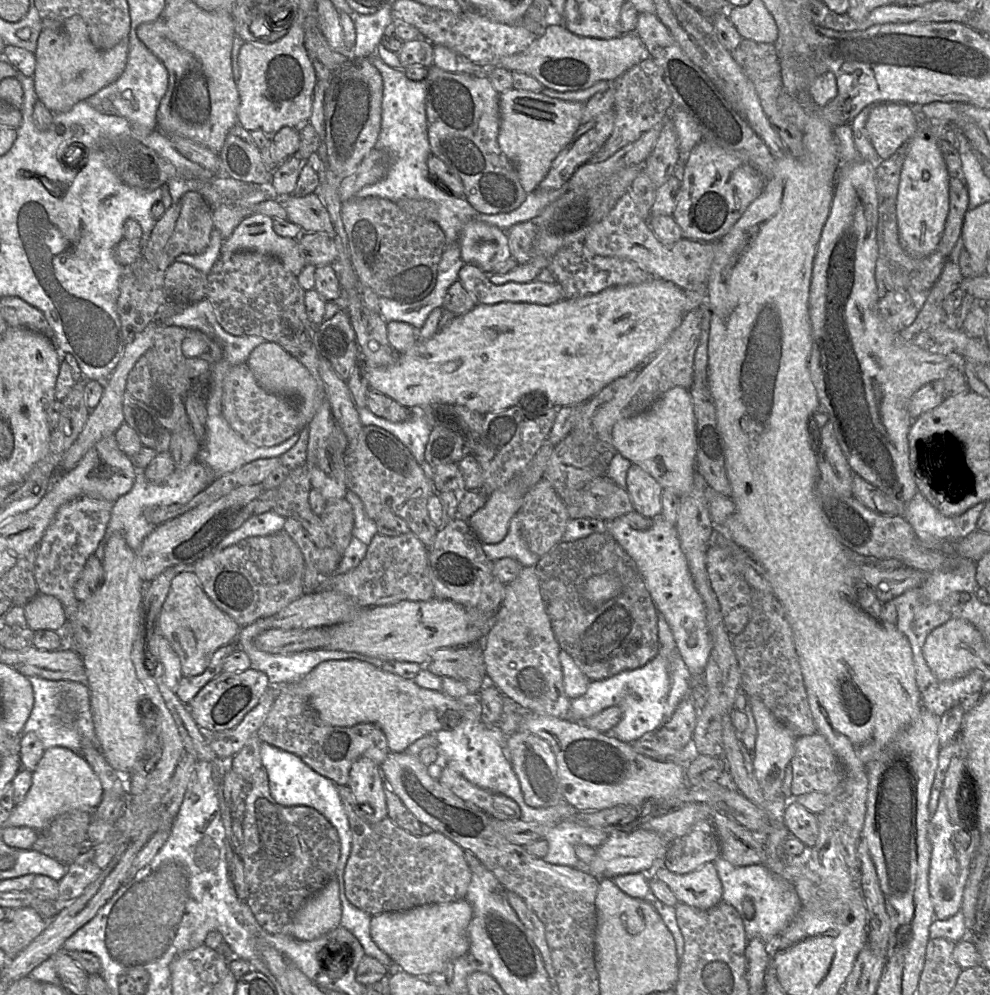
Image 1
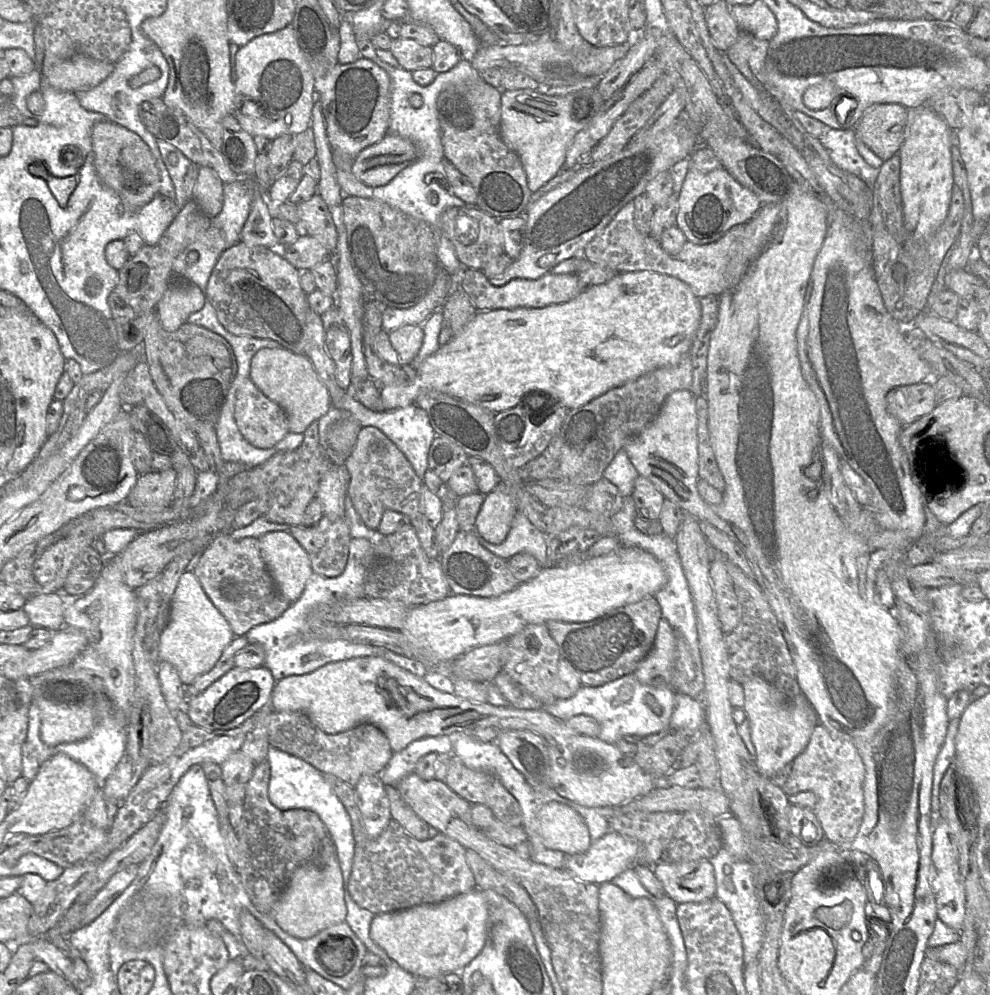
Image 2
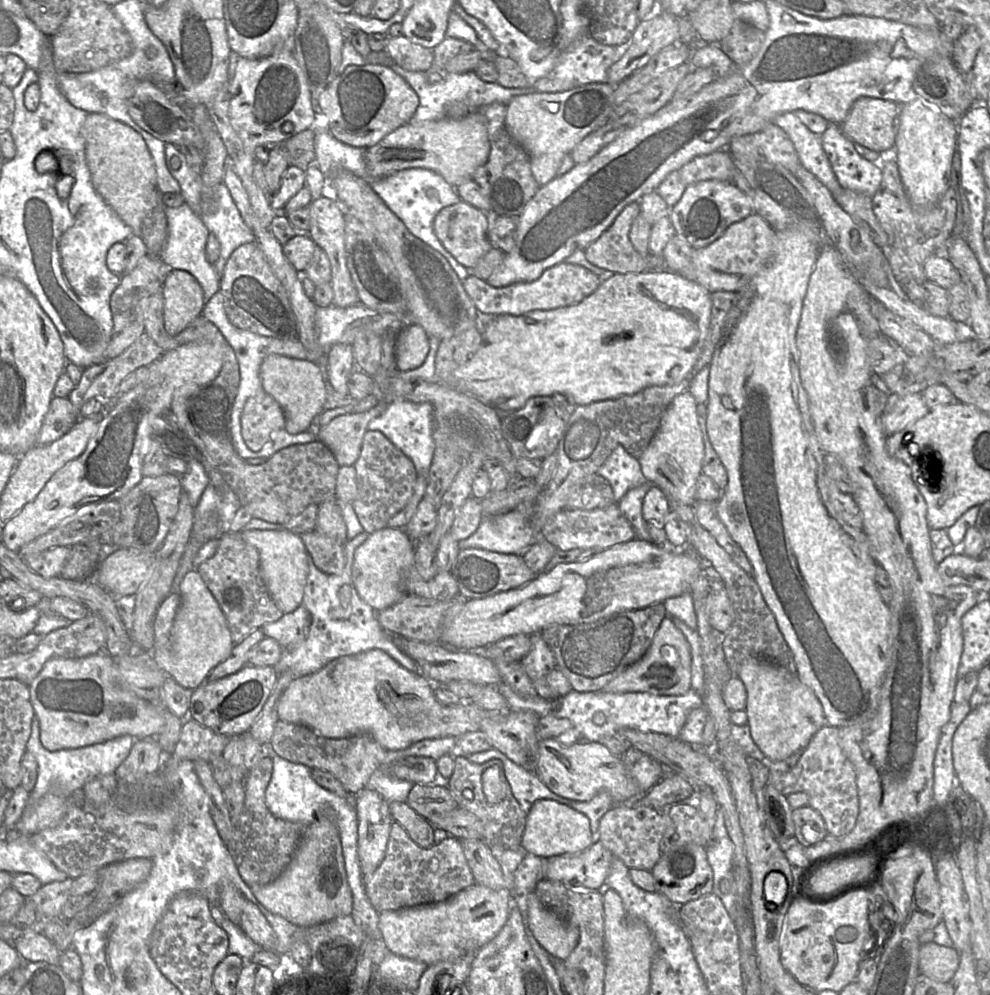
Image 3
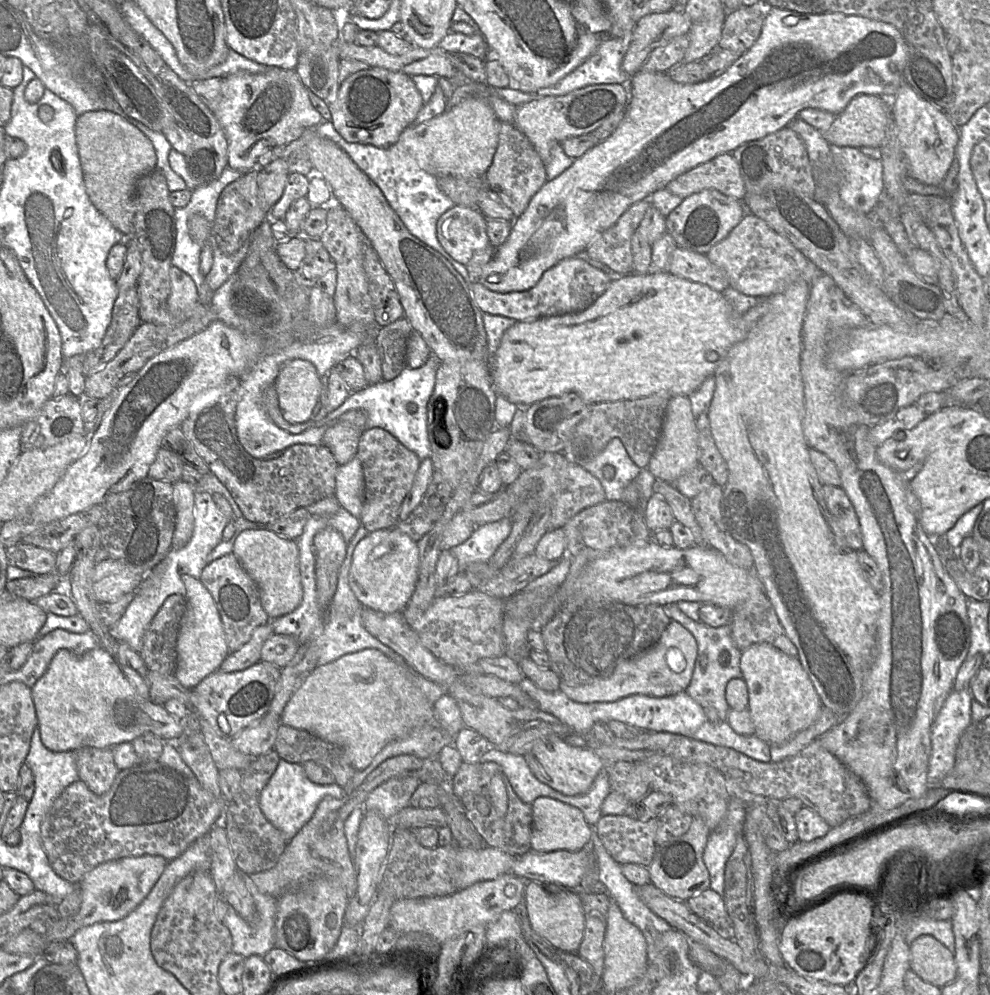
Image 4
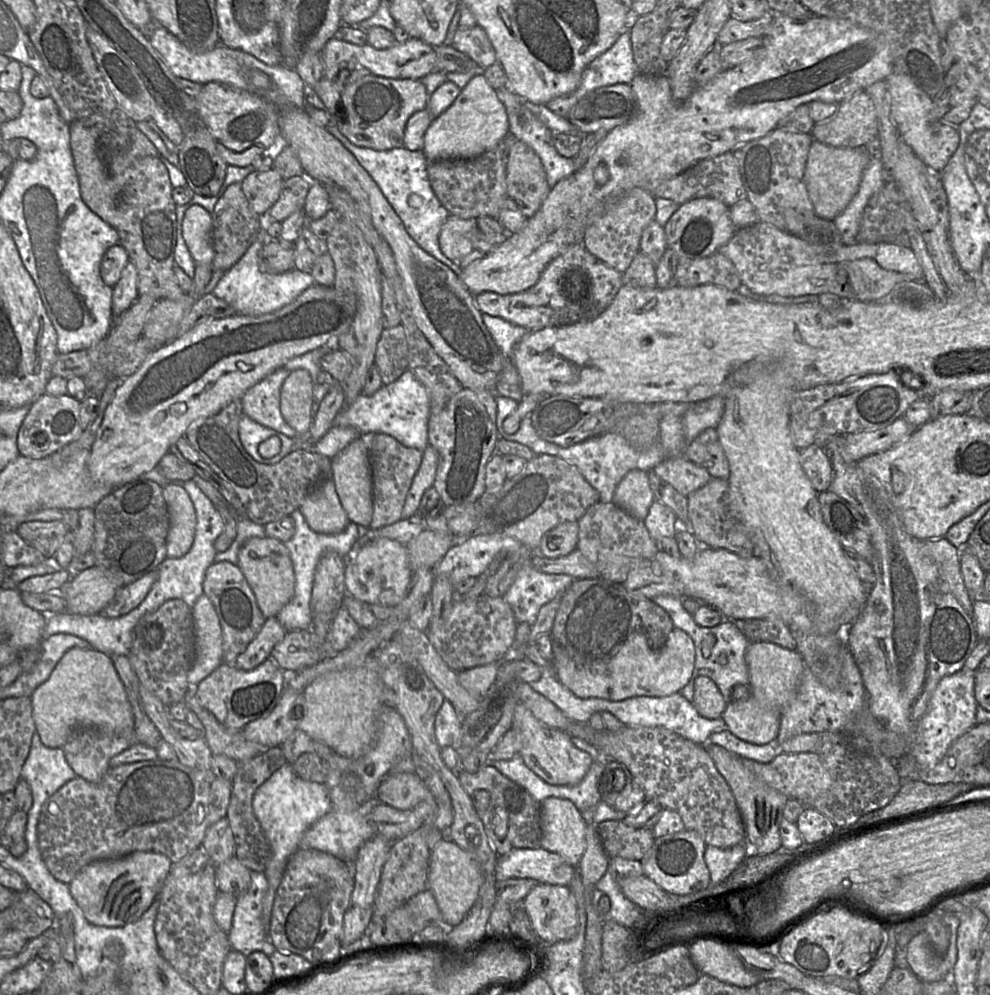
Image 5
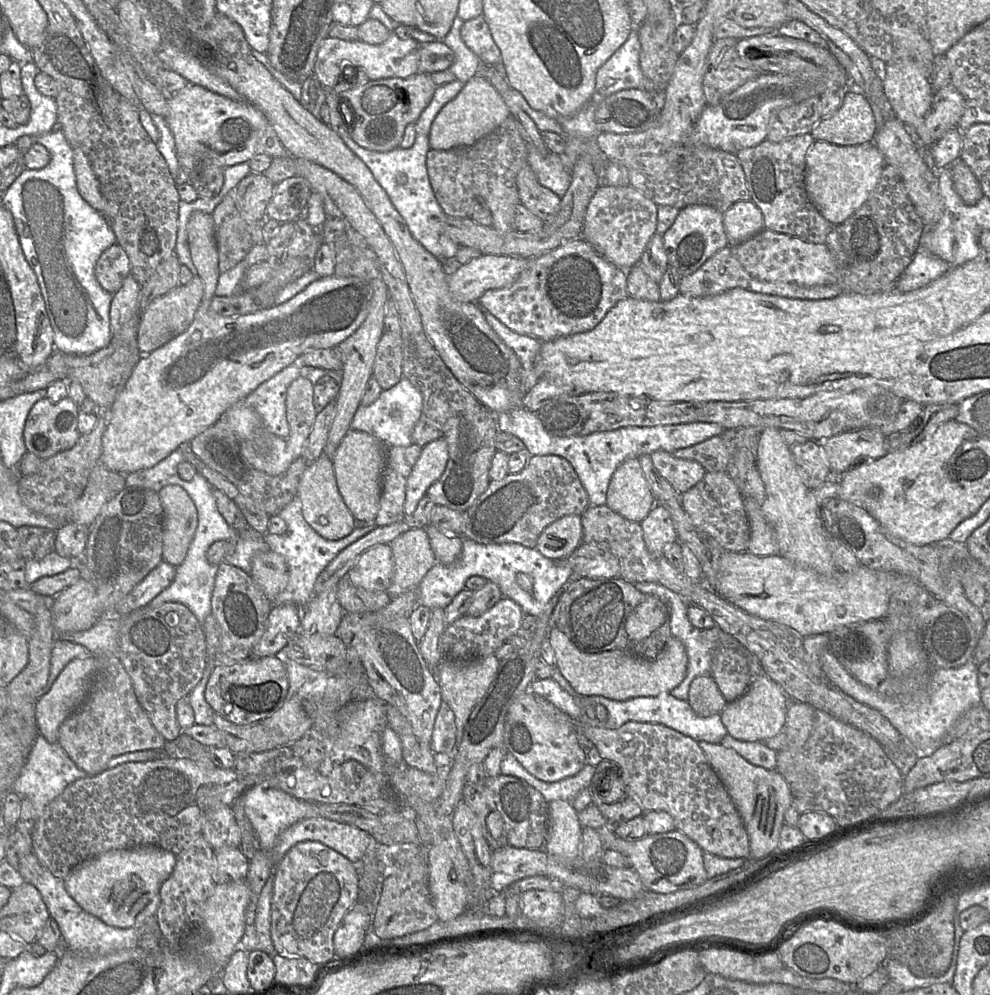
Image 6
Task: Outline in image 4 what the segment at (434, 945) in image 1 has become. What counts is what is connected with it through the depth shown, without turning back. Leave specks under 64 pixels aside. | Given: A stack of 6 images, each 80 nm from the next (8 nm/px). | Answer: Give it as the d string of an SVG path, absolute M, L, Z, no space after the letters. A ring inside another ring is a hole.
M509 872L495 880L477 882L448 896L397 900L390 909L388 926L402 934L411 932L428 934L442 945L473 926L488 926L503 912L514 910L524 898L529 881L537 882L525 880Z

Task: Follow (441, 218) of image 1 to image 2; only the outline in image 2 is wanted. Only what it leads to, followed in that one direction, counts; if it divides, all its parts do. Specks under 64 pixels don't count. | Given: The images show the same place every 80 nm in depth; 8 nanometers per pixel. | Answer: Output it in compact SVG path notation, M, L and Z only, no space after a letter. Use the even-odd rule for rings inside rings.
M355 35L357 47L361 56L373 61L386 71L391 82L391 108L387 134L398 135L410 140L419 151L419 158L412 164L400 171L386 185L379 187L368 186L358 181L352 174L352 164L354 159L346 156L335 156L335 167L338 184L345 195L376 198L390 206L421 219L434 229L435 241L437 244L437 257L439 263L451 275L463 273L467 267L462 266L457 259L454 247L449 239L441 233L441 215L444 210L450 207L460 207L467 205L460 198L455 196L448 186L443 183L443 161L444 152L441 143L441 130L438 118L437 99L439 94L450 86L475 85L480 81L480 72L472 67L471 63L462 59L457 65L447 72L438 73L434 81L426 86L421 86L413 80L412 73L401 67L392 67L381 61L376 48L372 45L371 39L366 36ZM419 94L423 99L423 104L419 108L413 108L410 104L410 97ZM434 191L438 195L436 204L431 204L427 198L429 192Z

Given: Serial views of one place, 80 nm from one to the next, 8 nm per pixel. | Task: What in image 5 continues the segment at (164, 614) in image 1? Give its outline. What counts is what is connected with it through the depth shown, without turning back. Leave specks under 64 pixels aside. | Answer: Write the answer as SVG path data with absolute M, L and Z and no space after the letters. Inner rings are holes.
M205 593L197 599L191 610L195 652L193 665L188 673L188 683L190 687L196 687L223 664L223 643L217 612Z

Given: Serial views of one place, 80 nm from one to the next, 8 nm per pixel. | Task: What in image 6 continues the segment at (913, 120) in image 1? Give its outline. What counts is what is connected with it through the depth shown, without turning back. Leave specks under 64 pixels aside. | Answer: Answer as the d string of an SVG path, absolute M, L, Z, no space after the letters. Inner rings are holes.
M847 91L840 107L832 115L821 118L810 134L816 141L840 146L853 146L873 142L877 134L877 125L868 99L860 92Z

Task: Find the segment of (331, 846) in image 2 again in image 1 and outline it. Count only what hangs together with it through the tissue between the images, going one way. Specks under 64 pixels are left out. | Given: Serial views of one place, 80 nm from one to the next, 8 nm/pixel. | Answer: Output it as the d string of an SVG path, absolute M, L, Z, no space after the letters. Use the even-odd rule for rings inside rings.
M336 877L307 899L290 923L290 934L313 940L340 926L342 916L339 883Z

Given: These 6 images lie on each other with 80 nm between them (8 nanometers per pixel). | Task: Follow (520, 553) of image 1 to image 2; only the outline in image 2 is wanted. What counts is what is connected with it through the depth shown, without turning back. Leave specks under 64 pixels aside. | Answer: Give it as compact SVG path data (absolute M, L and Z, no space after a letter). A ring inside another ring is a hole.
M519 510L515 513L508 535L502 543L492 544L479 537L475 531L474 533L481 546L498 557L507 560L515 554L528 553L536 558L540 568L552 566L547 564L548 536L539 531Z

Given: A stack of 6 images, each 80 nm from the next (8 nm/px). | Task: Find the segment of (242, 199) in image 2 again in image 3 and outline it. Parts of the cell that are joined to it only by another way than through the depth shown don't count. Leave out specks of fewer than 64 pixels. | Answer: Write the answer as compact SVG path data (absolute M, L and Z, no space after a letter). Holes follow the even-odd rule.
M227 186L217 187L218 210L211 217L202 214L202 220L220 242L220 256L214 266L221 276L232 252L239 246L254 241L251 230L245 224Z

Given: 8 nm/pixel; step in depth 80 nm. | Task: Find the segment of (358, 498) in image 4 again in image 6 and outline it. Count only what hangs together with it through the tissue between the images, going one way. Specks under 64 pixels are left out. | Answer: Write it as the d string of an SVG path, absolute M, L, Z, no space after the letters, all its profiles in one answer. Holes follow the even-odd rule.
M349 430L332 459L339 492L356 520L374 522L381 498L381 475L386 458L386 445L363 431Z

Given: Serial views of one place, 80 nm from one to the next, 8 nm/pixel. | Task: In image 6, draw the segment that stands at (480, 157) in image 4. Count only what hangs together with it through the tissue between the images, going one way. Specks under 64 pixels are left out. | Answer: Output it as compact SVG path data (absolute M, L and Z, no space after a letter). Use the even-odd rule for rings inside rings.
M477 74L467 81L458 95L447 103L432 123L429 145L432 150L469 146L497 129L510 115L509 109L491 83Z

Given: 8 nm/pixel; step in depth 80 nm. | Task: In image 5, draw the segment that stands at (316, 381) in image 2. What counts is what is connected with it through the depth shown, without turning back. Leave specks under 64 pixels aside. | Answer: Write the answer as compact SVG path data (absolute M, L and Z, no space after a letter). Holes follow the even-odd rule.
M292 370L281 386L280 409L285 421L296 431L296 437L307 437L312 421L313 388L310 373Z

